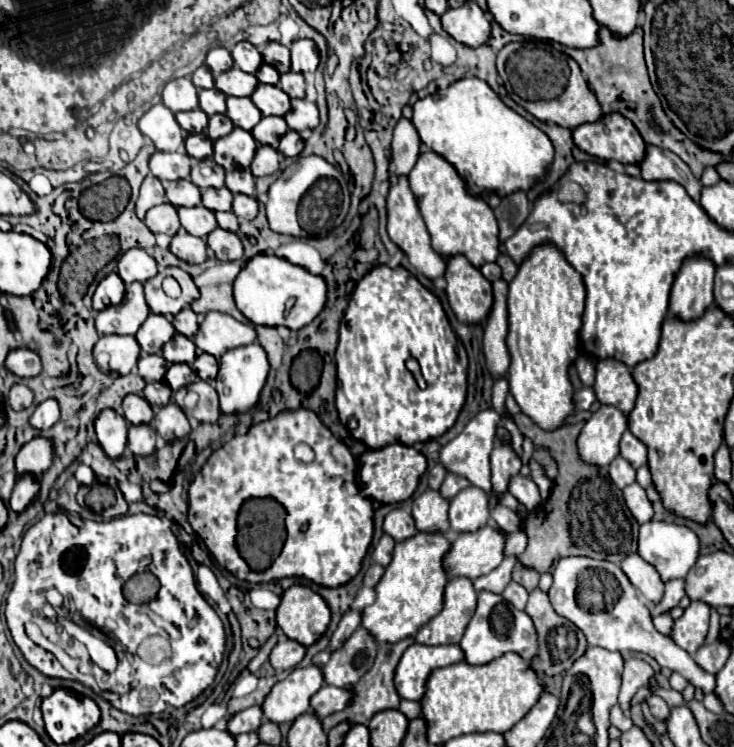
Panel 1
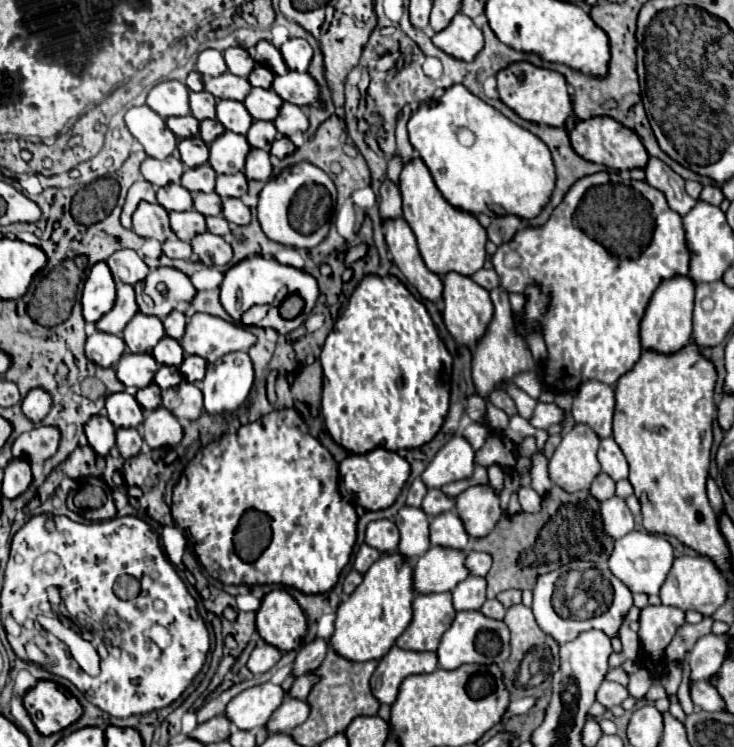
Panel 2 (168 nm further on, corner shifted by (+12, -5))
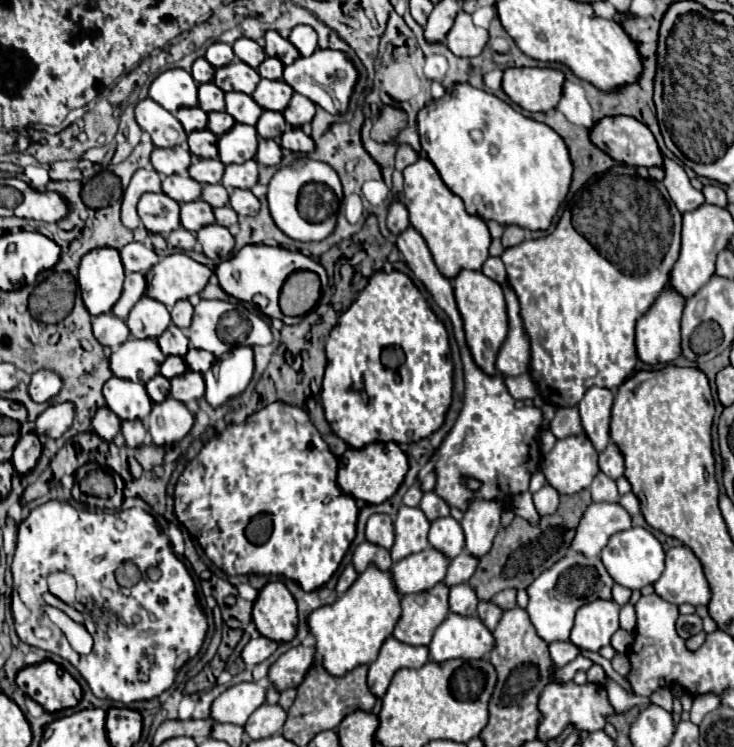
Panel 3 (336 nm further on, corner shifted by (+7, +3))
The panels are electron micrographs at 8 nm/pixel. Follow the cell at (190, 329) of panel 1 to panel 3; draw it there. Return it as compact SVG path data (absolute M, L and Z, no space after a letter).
M179 300L173 310L171 310L171 318L173 318L173 324L179 326L179 328L187 328L191 324L191 318L193 318L193 306L189 300Z

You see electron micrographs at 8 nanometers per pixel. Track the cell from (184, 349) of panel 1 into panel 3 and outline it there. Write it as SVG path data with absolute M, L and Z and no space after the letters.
M169 324L169 328L157 338L157 342L159 342L159 348L161 348L161 352L163 352L165 356L169 356L169 354L185 356L187 344L189 344L189 340L187 340L187 336L183 334L183 330L177 328L175 324Z

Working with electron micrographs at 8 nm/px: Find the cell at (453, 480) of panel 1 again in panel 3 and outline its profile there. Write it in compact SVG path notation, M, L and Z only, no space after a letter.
M435 492L423 494L419 508L425 512L425 516L427 516L429 522L433 522L433 520L437 520L437 518L443 518L443 516L449 516L449 506L447 506L447 502L445 502L443 498L439 498Z

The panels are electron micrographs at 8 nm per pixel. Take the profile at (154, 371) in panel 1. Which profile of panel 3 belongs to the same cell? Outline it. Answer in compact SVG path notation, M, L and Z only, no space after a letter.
M131 338L125 344L117 346L111 354L111 370L121 372L125 380L133 382L149 382L159 374L159 366L163 364L165 354L161 352L157 340L137 340Z

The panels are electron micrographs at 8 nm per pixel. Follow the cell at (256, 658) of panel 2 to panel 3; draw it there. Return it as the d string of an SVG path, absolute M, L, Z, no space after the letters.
M259 636L259 638L253 638L253 640L247 642L247 646L241 652L241 660L245 664L253 666L253 664L267 660L275 650L277 650L277 642L265 638L265 636Z

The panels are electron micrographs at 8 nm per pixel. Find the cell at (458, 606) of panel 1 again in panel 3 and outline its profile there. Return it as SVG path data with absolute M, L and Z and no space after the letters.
M435 584L433 588L407 594L401 598L401 616L395 624L393 636L411 646L427 646L435 628L449 614L449 588Z

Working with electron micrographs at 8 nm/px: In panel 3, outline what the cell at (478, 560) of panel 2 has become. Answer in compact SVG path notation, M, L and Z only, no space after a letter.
M461 552L449 562L449 572L445 574L445 580L443 580L445 586L457 586L467 582L473 576L475 568L477 568L477 558L473 558L467 552Z

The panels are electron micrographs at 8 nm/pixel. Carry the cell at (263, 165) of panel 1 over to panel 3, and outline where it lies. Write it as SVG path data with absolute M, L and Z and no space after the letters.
M259 140L259 150L257 150L257 162L265 166L277 166L281 162L281 146L275 140Z

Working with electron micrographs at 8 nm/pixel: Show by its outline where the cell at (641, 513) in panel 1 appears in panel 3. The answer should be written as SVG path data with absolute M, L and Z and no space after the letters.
M595 502L585 510L585 516L581 516L569 548L583 556L597 556L613 534L627 528L631 528L631 516L619 504Z

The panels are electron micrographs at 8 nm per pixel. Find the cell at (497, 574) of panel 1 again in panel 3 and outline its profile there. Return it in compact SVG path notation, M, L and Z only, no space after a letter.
M459 584L453 586L449 590L449 610L453 614L461 614L461 616L473 616L477 612L477 596L475 592L469 588L469 584Z

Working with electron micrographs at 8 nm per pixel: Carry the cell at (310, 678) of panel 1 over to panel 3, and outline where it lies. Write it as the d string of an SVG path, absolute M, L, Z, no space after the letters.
M241 682L227 688L211 704L211 718L215 722L231 722L243 726L253 710L265 702L265 690L255 682Z

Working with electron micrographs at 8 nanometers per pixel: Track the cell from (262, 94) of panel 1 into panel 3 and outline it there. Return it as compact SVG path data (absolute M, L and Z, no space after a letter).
M261 80L257 90L253 92L253 100L265 108L265 110L275 110L283 112L293 96L293 88L283 82L283 80Z

